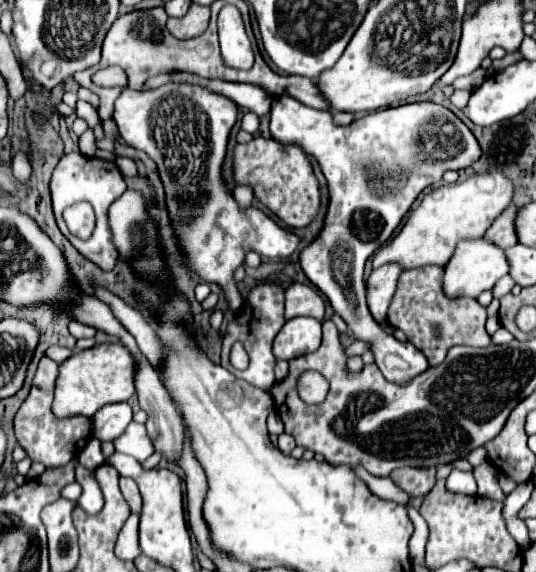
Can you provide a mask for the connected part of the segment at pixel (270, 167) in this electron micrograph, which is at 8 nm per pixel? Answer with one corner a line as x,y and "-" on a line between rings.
253,137
253,141
245,145
237,145
235,181
253,185
255,197
289,227
307,227
321,209
319,181
313,173
309,155
299,145
287,145
263,137

